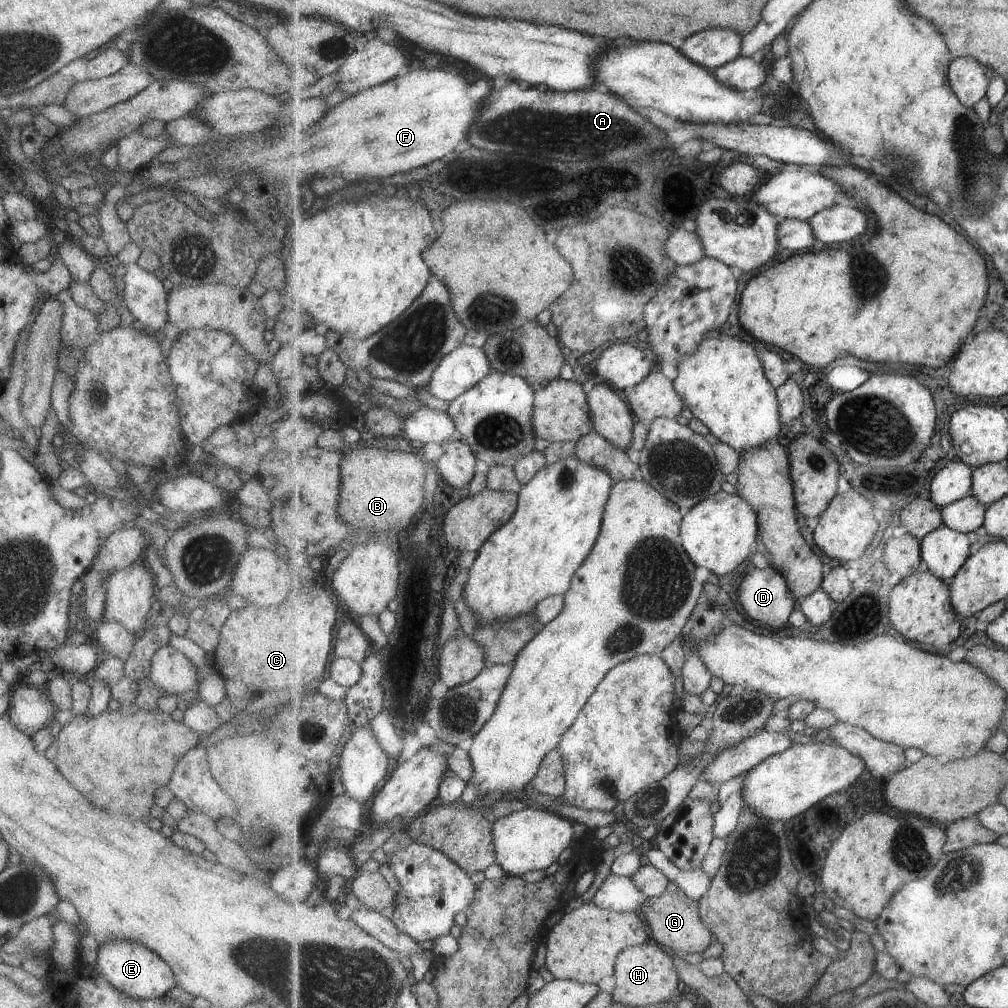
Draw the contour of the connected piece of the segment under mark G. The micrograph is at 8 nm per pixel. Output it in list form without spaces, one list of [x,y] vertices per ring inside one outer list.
[[[671,881],[665,892],[658,897],[649,897],[641,908],[644,920],[650,926],[652,937],[665,948],[674,952],[691,954],[703,952],[715,941],[711,929],[703,922],[700,901],[691,900],[675,882]]]

